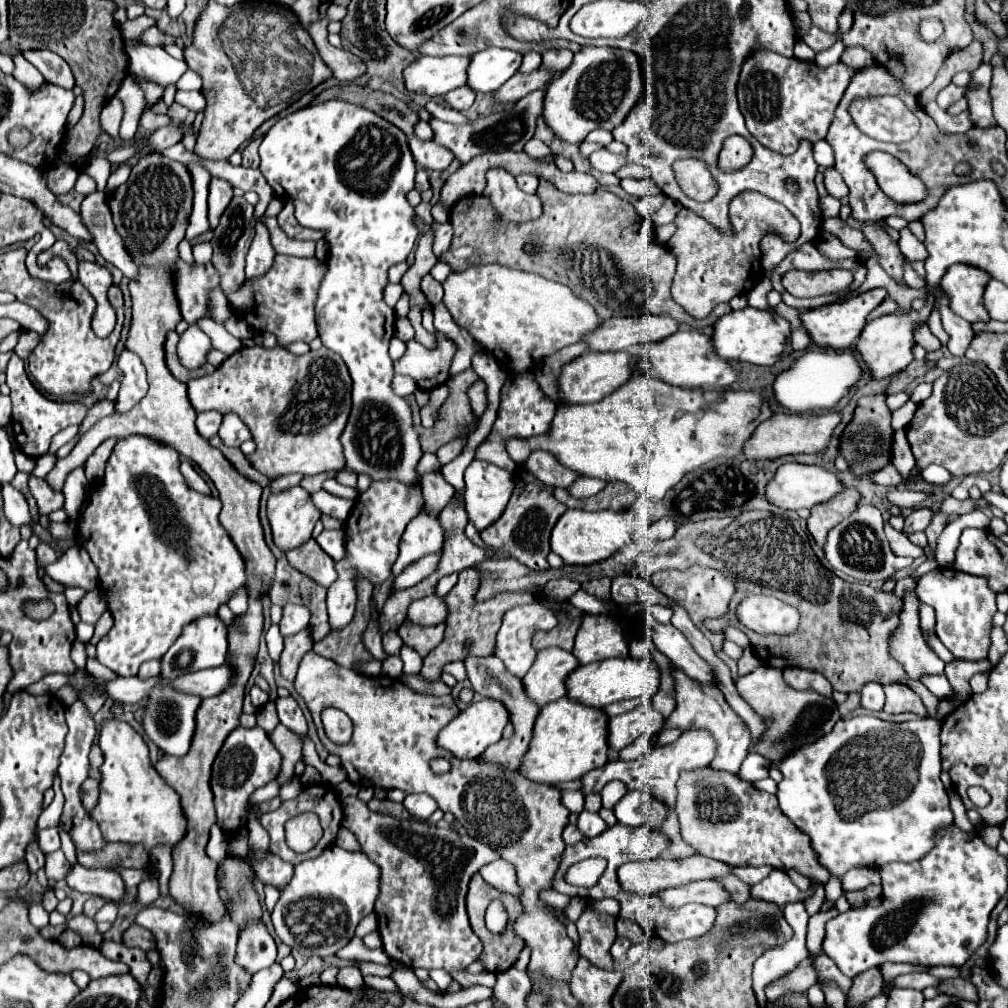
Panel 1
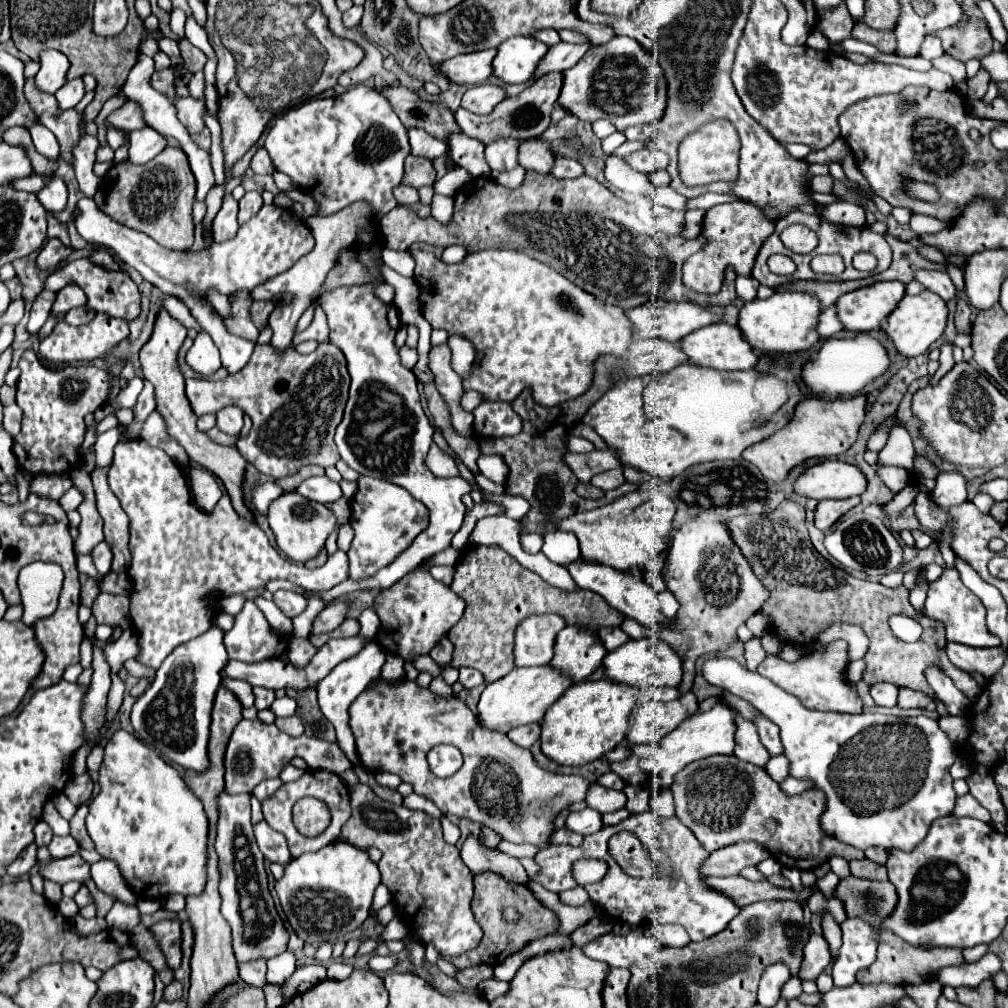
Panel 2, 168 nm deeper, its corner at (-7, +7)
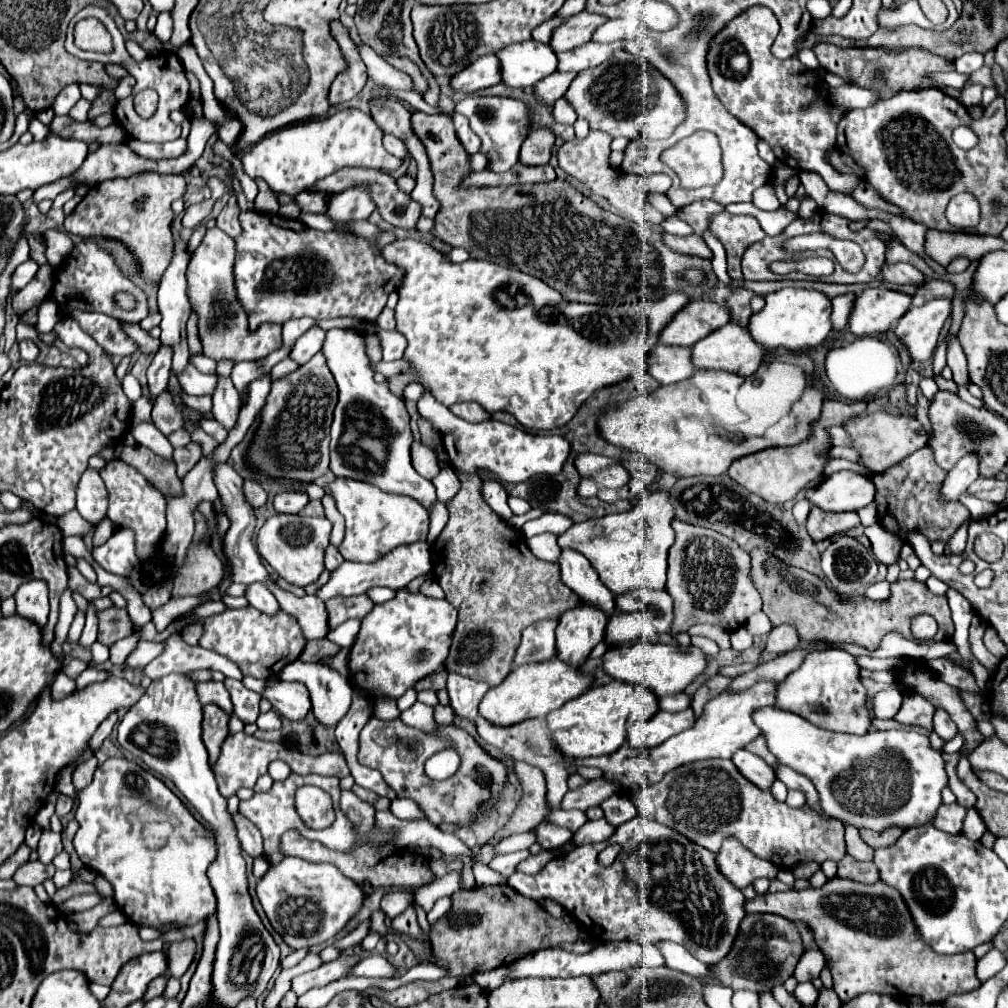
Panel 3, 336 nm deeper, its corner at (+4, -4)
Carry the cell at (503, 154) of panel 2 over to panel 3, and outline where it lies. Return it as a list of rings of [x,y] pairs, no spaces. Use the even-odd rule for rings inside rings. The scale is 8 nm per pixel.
[[[470,95],[456,105],[456,113],[462,113],[470,121],[470,129],[482,139],[482,153],[490,159],[490,171],[502,173],[518,163],[520,145],[532,127],[532,115],[524,101],[512,97],[482,97]]]

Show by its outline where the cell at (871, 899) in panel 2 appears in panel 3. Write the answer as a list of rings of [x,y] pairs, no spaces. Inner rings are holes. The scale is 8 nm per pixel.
[[[830,879],[824,887],[814,889],[808,887],[804,891],[786,891],[786,893],[766,893],[754,901],[746,901],[748,913],[774,913],[786,917],[790,921],[806,923],[814,937],[818,939],[818,949],[824,953],[830,973],[834,977],[834,991],[838,993],[842,1003],[858,997],[860,993],[884,993],[890,997],[898,997],[900,1003],[906,1005],[942,1005],[950,995],[962,995],[978,989],[982,983],[976,977],[976,955],[972,951],[964,951],[958,955],[940,955],[930,945],[924,943],[918,927],[904,903],[902,895],[886,885],[884,881],[866,885],[852,879]]]

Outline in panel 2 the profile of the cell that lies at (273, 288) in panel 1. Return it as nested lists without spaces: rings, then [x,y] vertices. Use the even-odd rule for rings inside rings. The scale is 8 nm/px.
[[[317,306],[317,308],[315,308],[315,316],[313,316],[313,322],[311,322],[311,326],[309,326],[309,328],[303,332],[295,334],[292,344],[297,346],[297,344],[307,340],[325,342],[325,340],[327,340],[327,334],[329,334],[329,326],[327,326],[325,312],[323,312],[323,308],[321,308],[321,306]]]

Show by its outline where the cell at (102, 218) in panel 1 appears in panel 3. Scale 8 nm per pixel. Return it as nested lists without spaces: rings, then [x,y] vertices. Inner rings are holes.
[[[196,355],[196,357],[192,357],[192,363],[194,363],[202,373],[206,373],[206,375],[214,375],[214,373],[216,373],[216,361],[210,359],[210,357],[206,357],[206,355]]]

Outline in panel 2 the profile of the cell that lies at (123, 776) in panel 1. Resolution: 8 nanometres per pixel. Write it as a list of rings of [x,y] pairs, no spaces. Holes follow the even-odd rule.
[[[117,730],[105,744],[99,794],[89,800],[87,830],[97,852],[117,862],[137,898],[203,892],[207,880],[207,816],[203,804],[171,764],[127,730]]]

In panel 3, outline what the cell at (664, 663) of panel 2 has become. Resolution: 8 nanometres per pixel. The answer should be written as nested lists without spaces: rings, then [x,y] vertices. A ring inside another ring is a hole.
[[[636,643],[624,647],[612,647],[604,655],[604,669],[610,677],[626,683],[638,683],[650,687],[658,697],[682,693],[704,669],[706,669],[706,653],[698,647],[684,649],[680,645],[666,643]]]

